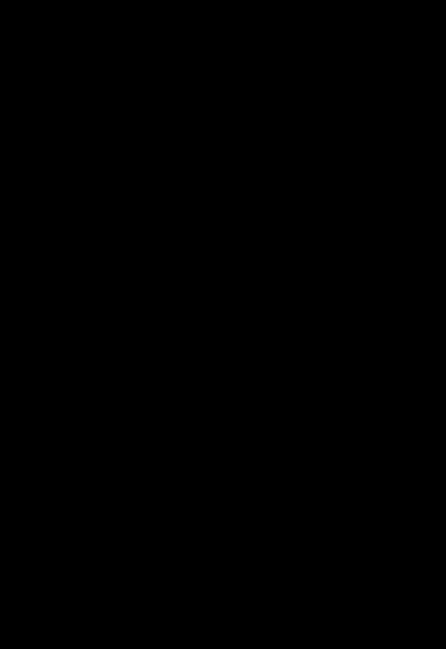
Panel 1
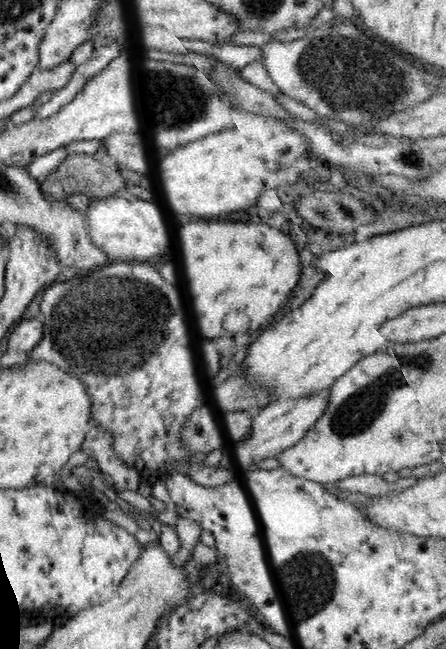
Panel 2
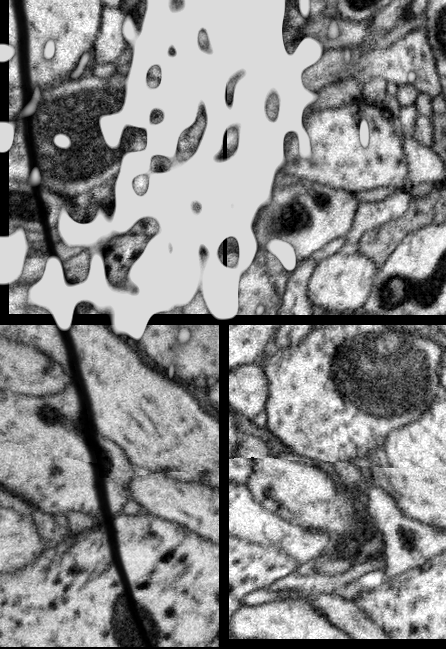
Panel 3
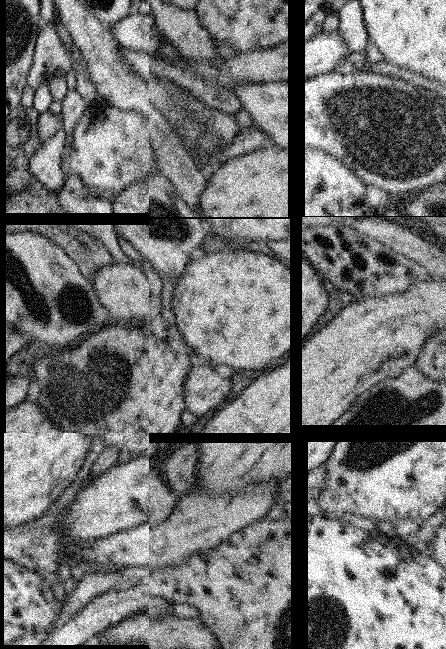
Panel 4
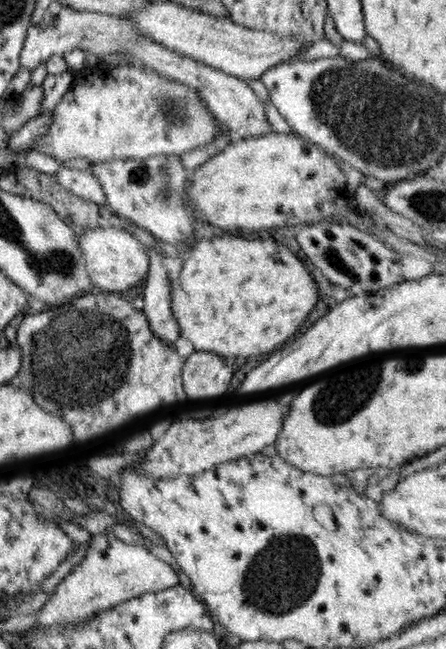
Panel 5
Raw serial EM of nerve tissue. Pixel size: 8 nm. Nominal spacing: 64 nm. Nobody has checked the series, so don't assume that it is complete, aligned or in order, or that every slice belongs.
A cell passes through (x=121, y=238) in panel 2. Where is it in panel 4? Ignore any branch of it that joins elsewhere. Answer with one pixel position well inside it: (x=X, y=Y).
(x=124, y=290)

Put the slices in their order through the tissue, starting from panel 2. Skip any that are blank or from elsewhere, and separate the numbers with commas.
2, 5, 3, 4

